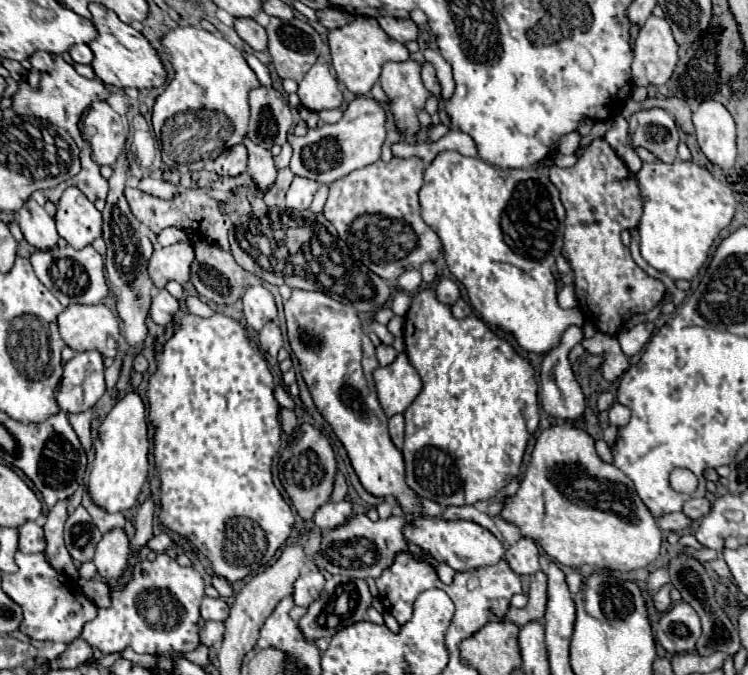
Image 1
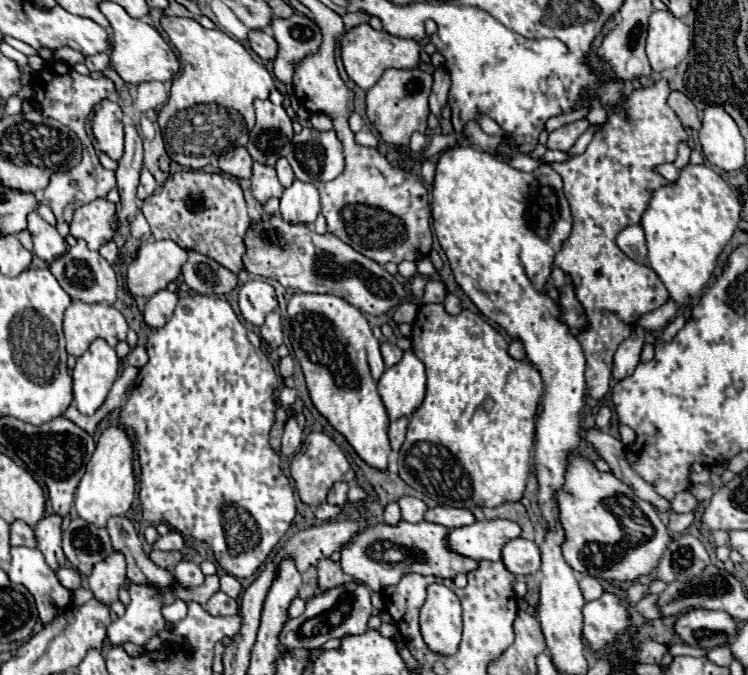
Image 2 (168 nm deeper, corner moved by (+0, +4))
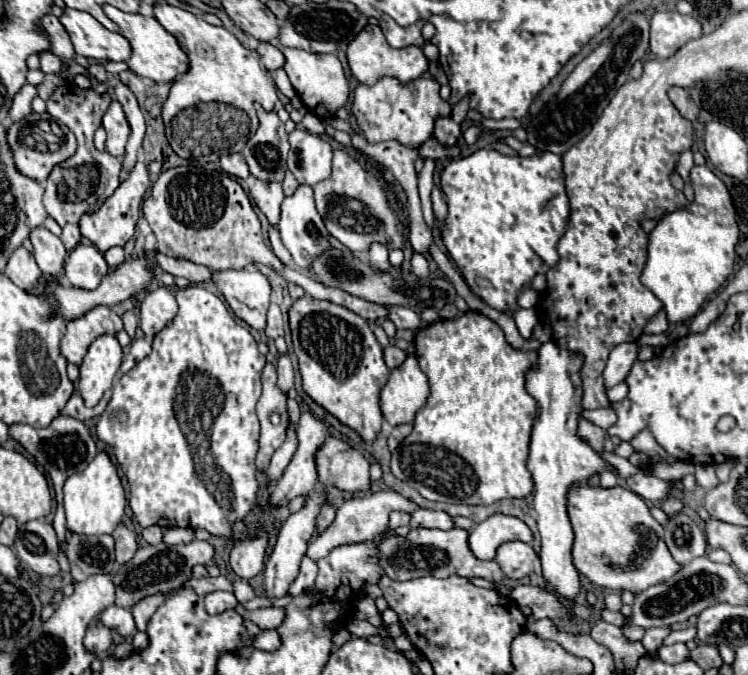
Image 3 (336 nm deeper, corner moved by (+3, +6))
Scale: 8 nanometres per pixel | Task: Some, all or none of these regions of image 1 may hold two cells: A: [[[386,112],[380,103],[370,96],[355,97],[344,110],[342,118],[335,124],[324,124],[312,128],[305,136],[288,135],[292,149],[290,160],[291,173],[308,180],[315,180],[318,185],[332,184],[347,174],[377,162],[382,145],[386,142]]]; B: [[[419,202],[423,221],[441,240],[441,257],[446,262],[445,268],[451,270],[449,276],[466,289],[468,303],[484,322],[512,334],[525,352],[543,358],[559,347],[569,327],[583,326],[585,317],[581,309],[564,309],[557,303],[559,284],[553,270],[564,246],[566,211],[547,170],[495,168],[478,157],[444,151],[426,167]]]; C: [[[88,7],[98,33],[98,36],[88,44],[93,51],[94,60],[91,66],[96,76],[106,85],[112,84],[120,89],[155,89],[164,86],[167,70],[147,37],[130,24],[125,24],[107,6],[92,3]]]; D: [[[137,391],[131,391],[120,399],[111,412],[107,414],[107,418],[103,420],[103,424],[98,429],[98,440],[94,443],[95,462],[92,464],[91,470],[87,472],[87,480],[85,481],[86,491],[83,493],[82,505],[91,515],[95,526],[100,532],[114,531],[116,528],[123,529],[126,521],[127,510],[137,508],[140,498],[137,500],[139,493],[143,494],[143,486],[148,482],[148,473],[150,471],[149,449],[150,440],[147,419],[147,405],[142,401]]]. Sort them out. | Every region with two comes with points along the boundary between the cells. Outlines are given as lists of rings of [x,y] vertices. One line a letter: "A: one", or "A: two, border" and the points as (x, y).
A: one
B: one
C: one
D: two, border (86, 490), (90, 499), (98, 507), (105, 511), (120, 511), (124, 513)

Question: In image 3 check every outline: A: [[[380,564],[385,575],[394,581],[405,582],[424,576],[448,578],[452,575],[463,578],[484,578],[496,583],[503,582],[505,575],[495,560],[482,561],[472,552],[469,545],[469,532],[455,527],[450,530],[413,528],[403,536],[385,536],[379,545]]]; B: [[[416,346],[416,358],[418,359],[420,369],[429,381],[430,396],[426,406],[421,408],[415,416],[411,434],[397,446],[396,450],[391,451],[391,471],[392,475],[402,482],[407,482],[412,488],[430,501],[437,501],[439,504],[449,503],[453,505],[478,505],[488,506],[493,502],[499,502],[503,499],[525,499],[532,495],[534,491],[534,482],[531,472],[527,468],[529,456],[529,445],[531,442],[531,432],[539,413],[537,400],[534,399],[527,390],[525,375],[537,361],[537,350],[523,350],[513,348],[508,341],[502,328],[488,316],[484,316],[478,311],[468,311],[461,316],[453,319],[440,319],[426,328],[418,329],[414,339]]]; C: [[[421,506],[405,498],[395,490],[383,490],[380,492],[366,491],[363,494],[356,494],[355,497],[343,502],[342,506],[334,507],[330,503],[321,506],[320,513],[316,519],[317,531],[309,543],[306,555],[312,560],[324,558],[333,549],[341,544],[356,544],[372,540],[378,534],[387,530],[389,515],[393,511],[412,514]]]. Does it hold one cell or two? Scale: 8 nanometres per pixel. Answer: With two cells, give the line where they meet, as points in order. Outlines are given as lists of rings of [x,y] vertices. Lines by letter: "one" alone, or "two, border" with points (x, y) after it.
A: one
B: one
C: two, border (336, 507), (333, 520), (323, 532), (316, 534)

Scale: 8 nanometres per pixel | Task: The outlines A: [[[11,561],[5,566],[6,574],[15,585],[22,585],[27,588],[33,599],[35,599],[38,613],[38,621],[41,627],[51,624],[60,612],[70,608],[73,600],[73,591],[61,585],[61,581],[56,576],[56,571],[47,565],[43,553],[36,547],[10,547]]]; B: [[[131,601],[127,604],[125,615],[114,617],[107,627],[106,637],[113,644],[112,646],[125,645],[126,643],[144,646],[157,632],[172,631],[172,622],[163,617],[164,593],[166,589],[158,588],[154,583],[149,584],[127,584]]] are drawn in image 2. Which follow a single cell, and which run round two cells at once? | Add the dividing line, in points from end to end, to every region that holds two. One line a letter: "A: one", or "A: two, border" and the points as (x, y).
A: one
B: one

